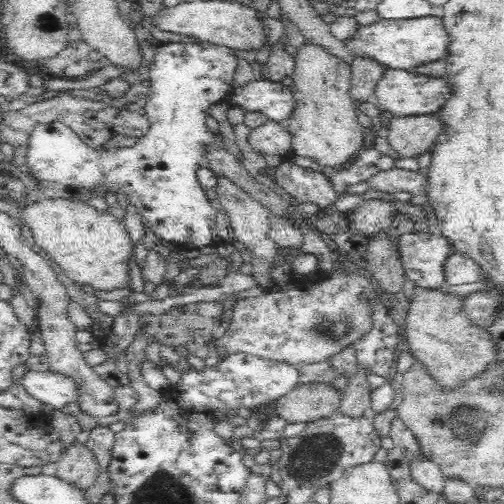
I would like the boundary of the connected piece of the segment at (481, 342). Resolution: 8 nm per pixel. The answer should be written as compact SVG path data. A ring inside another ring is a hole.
M416 289L406 312L402 332L405 337L404 349L410 358L420 363L425 373L446 392L458 390L462 384L486 372L486 366L494 360L488 356L496 354L482 327L477 327L466 315L460 314L457 298L438 290Z

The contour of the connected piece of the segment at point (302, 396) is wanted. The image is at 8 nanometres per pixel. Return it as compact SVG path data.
M323 383L297 385L272 407L275 417L286 424L310 424L338 413L339 392Z

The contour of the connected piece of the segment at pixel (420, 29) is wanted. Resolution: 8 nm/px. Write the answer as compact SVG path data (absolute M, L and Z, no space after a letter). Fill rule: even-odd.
M426 16L410 20L376 20L372 24L359 25L354 36L343 40L343 47L352 60L371 60L384 69L409 71L433 60L442 59L448 44L448 36L441 19Z

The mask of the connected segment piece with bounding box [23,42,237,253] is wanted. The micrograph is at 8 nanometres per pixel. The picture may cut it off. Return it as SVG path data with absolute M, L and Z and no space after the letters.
M198 42L195 45L160 43L154 51L153 60L149 64L149 102L146 104L145 116L152 128L148 136L139 139L138 144L130 148L114 147L95 149L86 144L71 126L62 121L37 124L29 139L23 160L23 169L30 172L38 186L56 186L62 190L76 192L84 190L96 196L120 196L130 202L136 214L140 216L154 236L161 238L170 248L182 252L194 252L204 246L218 245L217 212L212 208L209 199L200 186L196 176L199 163L200 143L224 146L220 135L213 136L205 126L206 110L212 104L220 103L232 84L234 71L237 67L236 50L222 45Z

